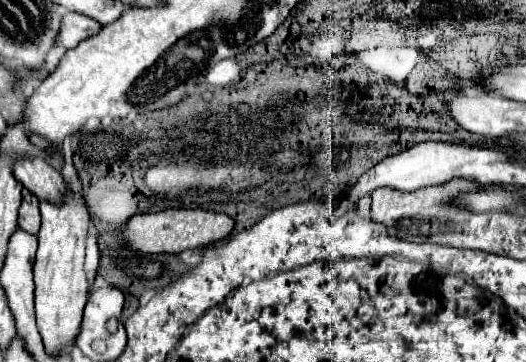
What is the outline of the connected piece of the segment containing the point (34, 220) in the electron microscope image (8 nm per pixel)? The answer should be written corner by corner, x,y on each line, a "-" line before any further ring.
27,188
23,190
23,202
19,208
19,228
29,232
29,234
37,234
41,226
41,214
39,214
39,200
35,198
35,194
31,194

